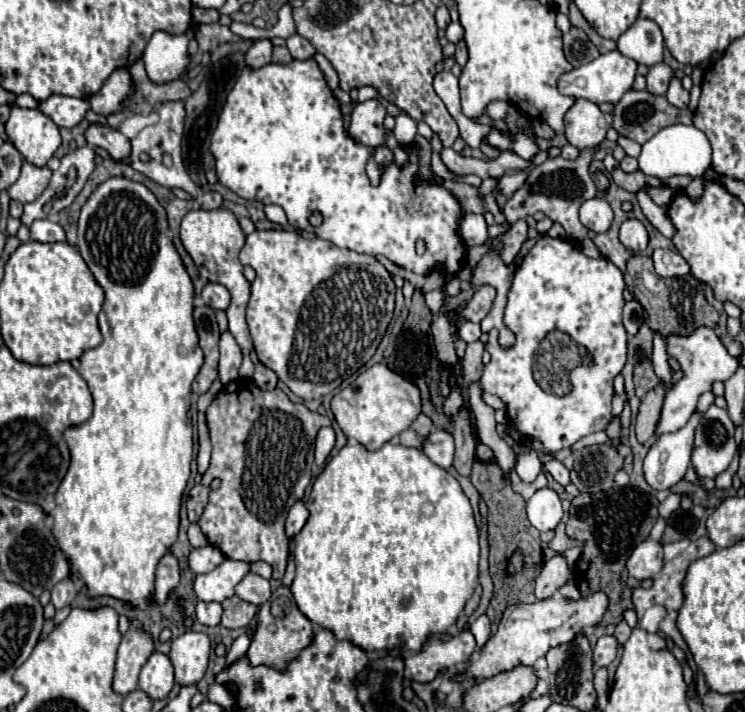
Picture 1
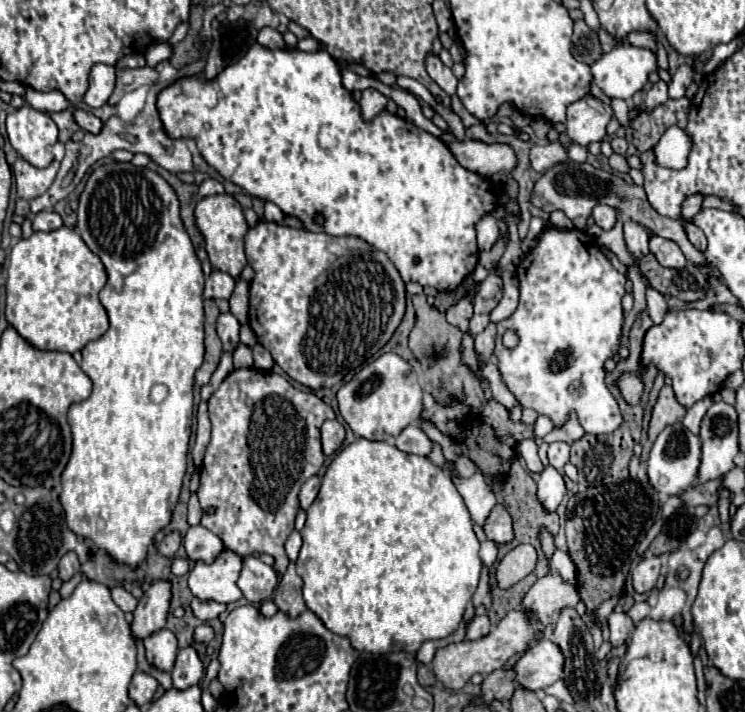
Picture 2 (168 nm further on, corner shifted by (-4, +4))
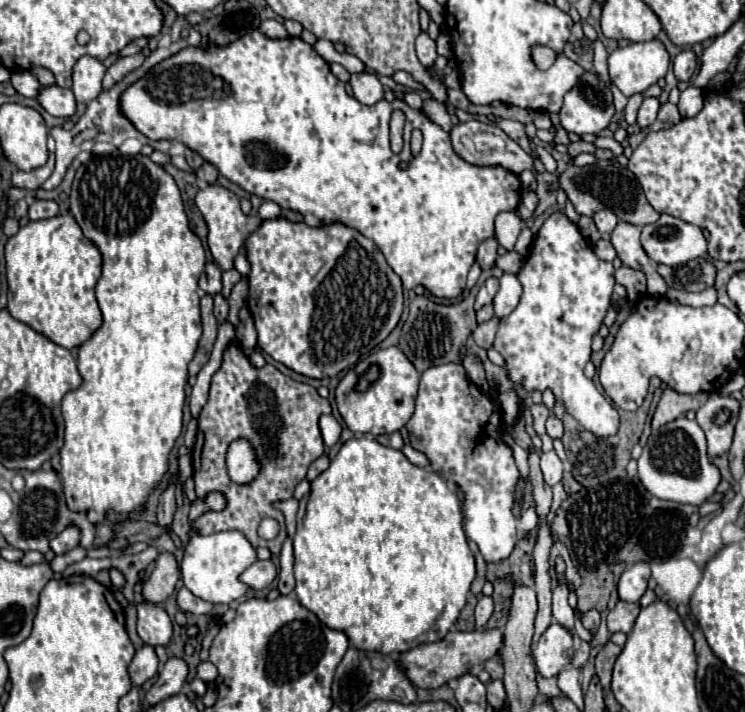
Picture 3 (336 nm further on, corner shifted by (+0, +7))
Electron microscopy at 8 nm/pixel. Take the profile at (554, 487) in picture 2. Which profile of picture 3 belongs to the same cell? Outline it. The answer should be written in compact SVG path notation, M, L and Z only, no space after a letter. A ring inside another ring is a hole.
M554 450L540 454L540 466L542 466L544 480L548 486L554 486L556 482L562 480L562 460L558 458Z

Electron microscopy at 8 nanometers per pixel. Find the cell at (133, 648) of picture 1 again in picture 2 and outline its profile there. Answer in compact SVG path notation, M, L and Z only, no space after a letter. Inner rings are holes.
M156 581L150 583L142 595L132 621L132 637L144 641L152 633L160 631L166 625L166 613L170 605L170 583Z

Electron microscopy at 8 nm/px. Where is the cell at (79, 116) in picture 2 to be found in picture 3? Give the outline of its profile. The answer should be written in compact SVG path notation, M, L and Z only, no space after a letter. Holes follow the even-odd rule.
M58 84L40 86L36 100L52 116L64 116L64 118L68 118L68 116L72 116L76 112L74 94L70 92L70 88L60 88Z

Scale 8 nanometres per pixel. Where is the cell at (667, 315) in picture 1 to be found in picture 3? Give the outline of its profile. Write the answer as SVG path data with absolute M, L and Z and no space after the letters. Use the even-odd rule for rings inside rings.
M702 256L680 266L658 266L658 274L674 290L702 292L714 286L716 266L710 262L710 258Z

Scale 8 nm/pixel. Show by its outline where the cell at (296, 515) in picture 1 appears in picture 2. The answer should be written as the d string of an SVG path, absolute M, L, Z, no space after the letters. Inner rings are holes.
M310 477L304 485L302 485L302 489L300 489L300 509L302 511L308 511L308 507L314 503L314 499L316 499L316 495L318 495L318 489L320 489L320 477Z

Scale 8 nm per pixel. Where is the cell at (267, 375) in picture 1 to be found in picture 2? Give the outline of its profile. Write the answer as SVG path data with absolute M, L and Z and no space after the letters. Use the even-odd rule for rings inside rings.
M256 345L256 347L252 349L252 353L254 353L254 367L256 367L256 369L270 371L270 369L274 367L274 359L272 359L272 355L270 355L262 345Z

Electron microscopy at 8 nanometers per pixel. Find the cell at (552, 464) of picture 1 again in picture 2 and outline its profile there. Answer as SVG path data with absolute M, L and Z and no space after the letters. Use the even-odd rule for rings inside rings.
M550 443L548 461L554 469L558 469L562 473L564 465L570 461L570 447L566 443Z

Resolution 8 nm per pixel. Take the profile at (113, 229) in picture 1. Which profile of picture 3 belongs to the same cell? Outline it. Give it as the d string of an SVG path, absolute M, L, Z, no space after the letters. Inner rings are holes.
M108 154L108 156L92 156L86 164L82 164L76 170L76 178L72 182L72 192L70 192L70 212L76 218L78 226L82 228L84 236L90 238L98 250L102 252L104 264L102 264L102 276L96 282L96 300L102 310L104 322L102 326L92 334L90 340L86 340L80 346L78 352L78 370L82 374L82 384L68 392L62 398L62 416L66 422L66 436L64 436L64 446L60 450L62 458L62 468L60 468L60 478L64 484L64 496L66 504L74 512L86 512L94 508L100 514L106 514L108 508L112 508L118 514L128 514L128 512L138 512L142 510L148 494L160 484L162 476L168 470L168 456L170 450L174 448L176 438L180 436L182 430L182 408L184 408L184 388L188 382L188 364L196 352L198 340L202 336L202 324L200 324L200 298L198 298L198 278L200 272L204 270L206 256L200 238L190 230L188 218L184 212L182 196L180 190L174 182L174 178L158 164L154 164L148 156L136 154L136 156L120 156L120 154Z

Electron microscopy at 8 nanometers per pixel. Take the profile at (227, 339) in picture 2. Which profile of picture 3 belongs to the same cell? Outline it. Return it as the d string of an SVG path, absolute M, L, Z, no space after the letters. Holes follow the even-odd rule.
M222 294L214 296L214 316L216 316L216 320L220 324L228 318L228 302L226 302L226 298Z

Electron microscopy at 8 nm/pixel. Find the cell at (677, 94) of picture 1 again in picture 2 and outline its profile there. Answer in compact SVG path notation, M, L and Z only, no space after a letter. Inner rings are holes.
M688 65L678 67L678 71L672 75L672 79L668 83L670 99L684 97L684 93L686 93L686 89L688 89L690 83L692 83L692 67L688 67Z

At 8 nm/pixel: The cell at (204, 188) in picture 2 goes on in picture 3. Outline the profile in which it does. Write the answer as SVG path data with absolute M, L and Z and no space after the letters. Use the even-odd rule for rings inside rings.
M204 162L204 164L196 170L196 176L198 176L198 180L204 182L204 184L214 184L216 178L218 178L218 170L216 170L214 164Z

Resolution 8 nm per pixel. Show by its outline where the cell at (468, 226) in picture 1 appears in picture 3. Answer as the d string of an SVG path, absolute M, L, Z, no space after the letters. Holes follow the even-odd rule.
M488 238L488 240L484 240L480 244L480 248L478 248L478 264L480 264L482 270L494 268L494 262L498 258L496 250L498 250L498 242L494 238Z

